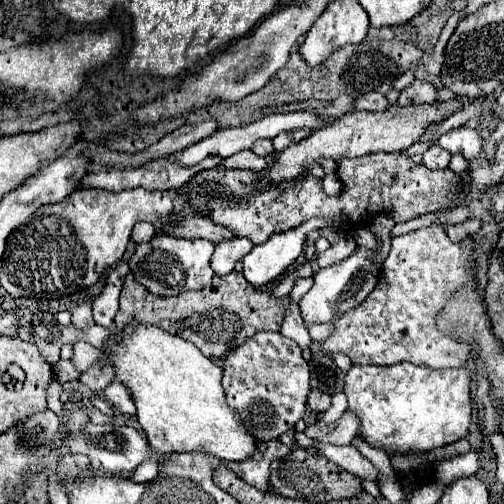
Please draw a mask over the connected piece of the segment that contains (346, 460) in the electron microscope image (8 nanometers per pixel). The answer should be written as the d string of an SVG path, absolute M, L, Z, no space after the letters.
M295 432L295 439L297 439L298 444L309 444L308 447L315 447L323 451L328 460L342 467L344 471L358 475L364 481L374 481L376 483L380 479L378 477L380 471L364 455L360 455L352 445L340 445L340 447L338 445L327 445L309 438L303 432Z

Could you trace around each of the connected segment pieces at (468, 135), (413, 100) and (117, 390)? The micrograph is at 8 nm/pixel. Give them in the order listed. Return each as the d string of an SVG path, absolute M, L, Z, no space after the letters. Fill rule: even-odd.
M458 127L458 129L452 129L450 133L444 133L438 139L438 145L444 147L446 151L450 151L450 153L464 155L468 161L482 153L480 135L474 129L468 129L468 127Z
M412 81L406 89L402 89L398 105L410 107L410 105L422 105L422 103L436 103L436 87L428 81Z
M114 381L112 385L108 385L108 389L104 389L104 395L106 395L106 399L116 407L118 413L122 413L122 415L134 415L134 413L136 413L134 399L132 399L132 395L128 393L128 389L126 389L124 383Z

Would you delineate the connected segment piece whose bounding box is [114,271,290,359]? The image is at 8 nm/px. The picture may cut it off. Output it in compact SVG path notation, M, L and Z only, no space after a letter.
M132 273L124 277L122 293L120 293L120 309L116 315L116 327L122 331L138 325L154 325L170 335L182 337L194 343L208 359L220 359L228 355L232 349L242 345L254 333L260 331L278 331L284 315L288 313L290 297L274 297L270 291L254 289L242 273L230 275L214 275L212 283L200 291L184 291L174 297L158 297L152 295L144 285L136 281Z

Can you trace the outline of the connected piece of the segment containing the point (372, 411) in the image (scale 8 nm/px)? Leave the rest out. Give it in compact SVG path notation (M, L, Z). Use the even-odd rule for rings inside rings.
M412 363L352 367L346 373L348 407L360 417L360 435L386 453L432 451L468 435L472 421L470 371L428 369Z

